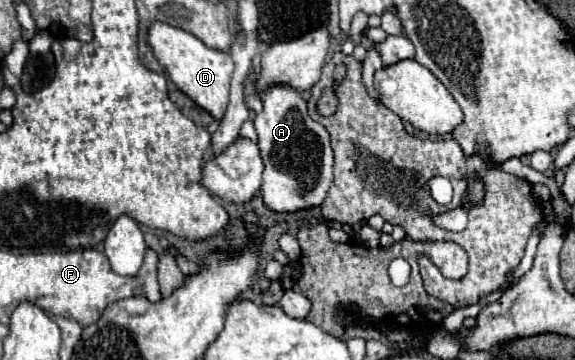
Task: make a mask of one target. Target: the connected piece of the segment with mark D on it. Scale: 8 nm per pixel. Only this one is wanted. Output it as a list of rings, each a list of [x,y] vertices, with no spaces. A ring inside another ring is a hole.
[[[154,23],[148,33],[148,45],[152,47],[156,59],[166,67],[172,83],[184,91],[194,103],[206,109],[216,121],[222,121],[230,97],[230,79],[234,73],[234,61],[228,51],[216,51],[204,45],[192,33],[166,23]]]

